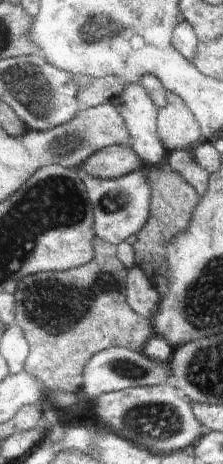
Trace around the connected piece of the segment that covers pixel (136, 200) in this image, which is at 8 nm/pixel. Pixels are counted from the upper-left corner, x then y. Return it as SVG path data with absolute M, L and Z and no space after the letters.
M146 166L113 179L92 176L84 169L78 170L78 173L88 191L94 213L94 230L98 238L118 245L147 224L150 216L151 182L147 179Z

